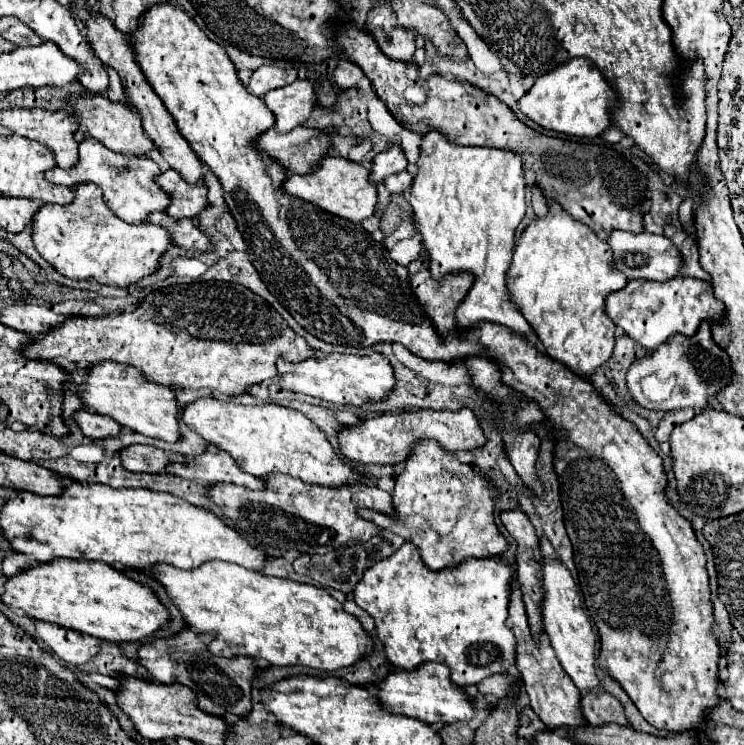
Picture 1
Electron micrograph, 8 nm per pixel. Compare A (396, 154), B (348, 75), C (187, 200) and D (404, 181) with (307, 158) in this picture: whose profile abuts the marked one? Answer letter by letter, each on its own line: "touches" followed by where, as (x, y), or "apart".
A: apart
B: apart
C: apart
D: apart

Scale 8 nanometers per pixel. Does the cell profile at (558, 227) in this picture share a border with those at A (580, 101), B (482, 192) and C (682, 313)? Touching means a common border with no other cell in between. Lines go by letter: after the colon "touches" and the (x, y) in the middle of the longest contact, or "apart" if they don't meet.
A: apart
B: touches (510, 295)
C: touches (605, 302)

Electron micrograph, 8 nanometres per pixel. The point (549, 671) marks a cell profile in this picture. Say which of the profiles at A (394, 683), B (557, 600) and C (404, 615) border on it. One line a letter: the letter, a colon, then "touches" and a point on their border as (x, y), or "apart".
A: apart
B: touches (560, 663)
C: touches (509, 627)

